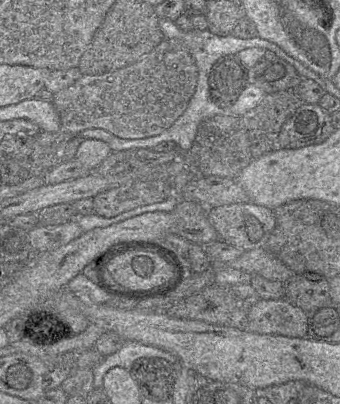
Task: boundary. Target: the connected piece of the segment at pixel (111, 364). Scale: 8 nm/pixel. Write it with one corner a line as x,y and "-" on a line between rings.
125,340
120,350
106,356
99,365
92,369
94,387
103,387
104,376
111,368
123,367
130,370
133,363
142,357
160,357
170,362
178,361
181,363
181,360
175,354
167,350
137,341

